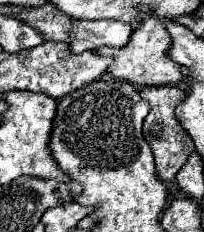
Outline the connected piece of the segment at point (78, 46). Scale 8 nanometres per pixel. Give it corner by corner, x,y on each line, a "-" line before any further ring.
78,20
70,30
70,52
80,54
100,46
122,46
130,40
130,32
132,26
120,20

